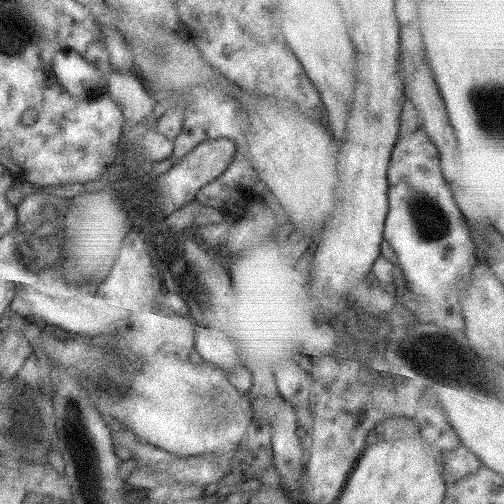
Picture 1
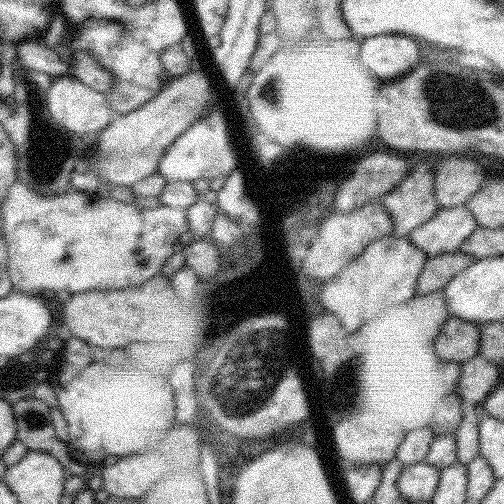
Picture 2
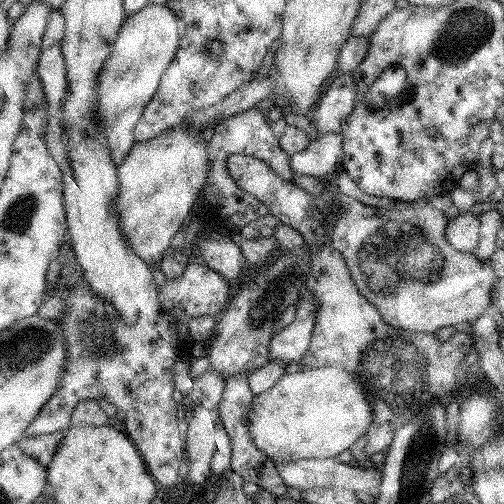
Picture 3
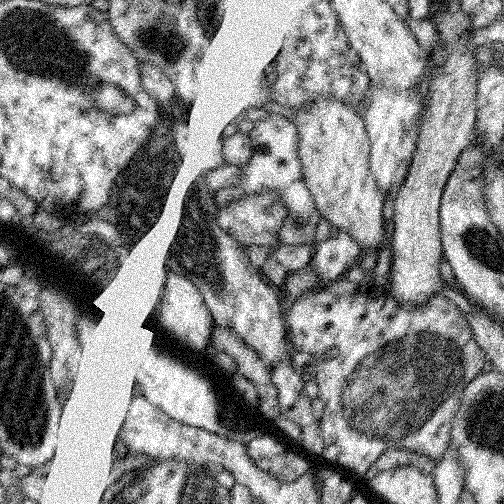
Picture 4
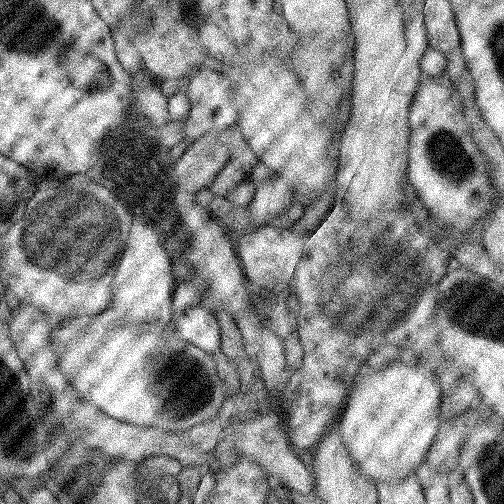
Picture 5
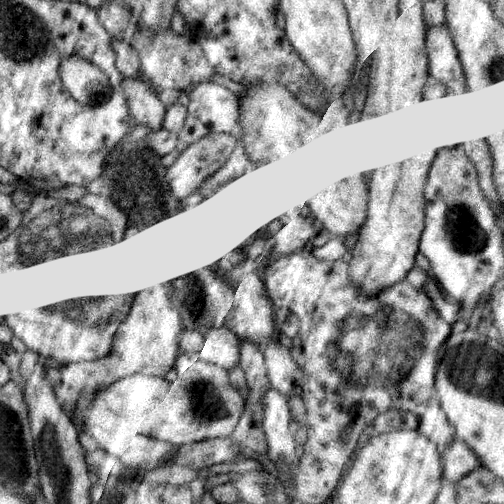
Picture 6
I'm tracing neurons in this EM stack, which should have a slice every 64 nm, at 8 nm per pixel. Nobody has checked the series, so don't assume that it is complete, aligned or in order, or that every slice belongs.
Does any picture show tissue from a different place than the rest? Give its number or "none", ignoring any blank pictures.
2

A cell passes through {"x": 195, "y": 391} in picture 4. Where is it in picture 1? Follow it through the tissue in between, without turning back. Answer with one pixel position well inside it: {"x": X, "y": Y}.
{"x": 187, "y": 410}

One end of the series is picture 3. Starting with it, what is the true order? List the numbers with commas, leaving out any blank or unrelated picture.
3, 1, 6, 5, 4

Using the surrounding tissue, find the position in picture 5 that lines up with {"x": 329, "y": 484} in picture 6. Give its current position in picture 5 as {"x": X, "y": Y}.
{"x": 327, "y": 424}

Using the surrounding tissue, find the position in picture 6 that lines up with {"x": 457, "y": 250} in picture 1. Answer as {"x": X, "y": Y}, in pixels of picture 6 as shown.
{"x": 492, "y": 264}

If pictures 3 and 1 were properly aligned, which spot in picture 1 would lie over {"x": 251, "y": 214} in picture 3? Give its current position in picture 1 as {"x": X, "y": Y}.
{"x": 212, "y": 199}

